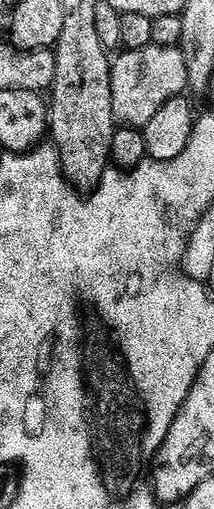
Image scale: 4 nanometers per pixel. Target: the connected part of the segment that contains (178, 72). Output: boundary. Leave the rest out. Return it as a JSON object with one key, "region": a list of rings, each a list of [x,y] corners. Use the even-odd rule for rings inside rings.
{"region":[[[151,44],[149,48],[126,50],[112,64],[112,110],[119,125],[143,129],[160,106],[172,98],[183,95],[191,87],[186,53],[181,47],[161,48]]]}

